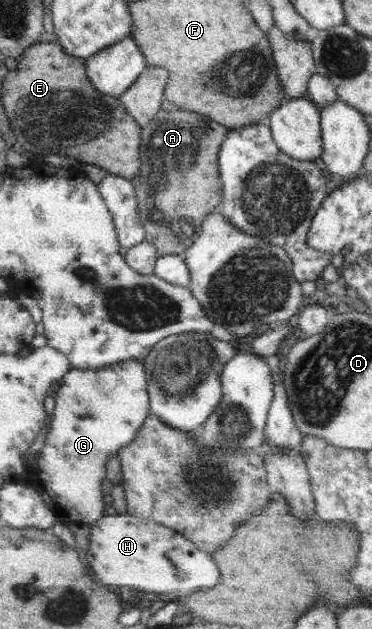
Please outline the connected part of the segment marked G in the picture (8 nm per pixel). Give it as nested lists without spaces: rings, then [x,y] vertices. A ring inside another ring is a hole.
[[[133,359],[95,370],[72,368],[63,377],[55,393],[55,400],[53,419],[37,462],[39,474],[35,484],[39,486],[37,490],[46,503],[58,515],[58,521],[91,526],[106,515],[105,510],[109,510],[101,490],[101,482],[107,478],[107,460],[125,446],[131,446],[151,414],[146,366],[143,361]]]

